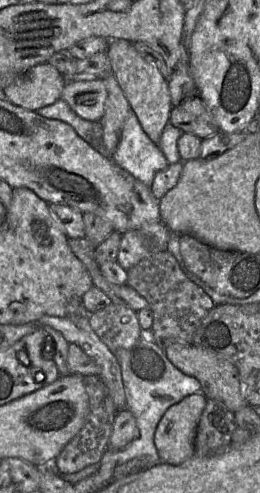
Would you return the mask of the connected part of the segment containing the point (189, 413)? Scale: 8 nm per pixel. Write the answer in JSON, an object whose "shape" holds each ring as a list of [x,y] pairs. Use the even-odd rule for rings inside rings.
{"shape":[[[196,393],[172,405],[159,421],[154,443],[163,462],[180,465],[195,455],[197,427],[207,398]]]}

